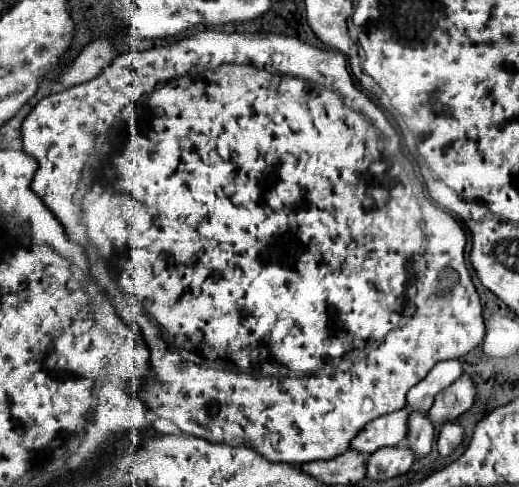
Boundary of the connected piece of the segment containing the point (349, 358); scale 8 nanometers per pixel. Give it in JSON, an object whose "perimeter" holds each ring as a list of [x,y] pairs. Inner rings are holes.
{"perimeter":[[[205,30],[169,46],[151,48],[147,52],[121,54],[91,82],[67,88],[59,94],[45,96],[23,122],[21,128],[23,150],[39,162],[39,170],[35,172],[31,184],[33,192],[63,222],[71,240],[87,244],[85,224],[81,222],[81,206],[75,204],[73,196],[81,182],[85,160],[95,152],[95,138],[99,134],[105,134],[121,116],[121,112],[131,102],[139,100],[143,94],[147,94],[145,96],[147,118],[151,120],[153,116],[155,130],[125,130],[123,134],[125,140],[121,150],[113,152],[111,156],[117,182],[109,184],[105,182],[105,186],[99,186],[99,190],[95,186],[95,190],[89,192],[83,200],[83,216],[87,222],[87,234],[93,244],[109,240],[111,246],[119,252],[119,256],[125,256],[125,266],[119,274],[119,284],[129,296],[123,294],[123,290],[119,290],[119,284],[113,278],[97,278],[97,280],[111,294],[117,314],[127,324],[133,322],[141,328],[143,338],[151,350],[151,366],[157,378],[155,382],[143,386],[141,398],[155,416],[167,418],[173,424],[177,424],[179,430],[197,438],[205,438],[209,442],[225,442],[231,446],[249,444],[253,450],[257,450],[263,458],[271,462],[305,464],[313,460],[329,460],[343,454],[349,448],[351,438],[359,434],[359,430],[367,422],[383,414],[401,410],[405,406],[405,394],[409,392],[409,388],[421,382],[437,362],[461,358],[465,356],[465,352],[469,352],[483,340],[485,334],[483,308],[479,302],[479,294],[471,282],[471,274],[465,266],[465,254],[463,254],[467,240],[465,230],[450,213],[431,204],[423,196],[423,192],[415,188],[415,194],[421,202],[419,206],[417,198],[411,192],[411,186],[407,186],[405,173],[413,171],[411,167],[414,166],[403,150],[400,133],[393,123],[385,118],[385,113],[357,87],[348,70],[345,56],[337,50],[315,48],[293,36],[243,34],[243,32],[223,34]],[[409,283],[413,283],[411,287],[416,289],[416,295],[413,302],[408,298],[405,306],[403,300]],[[131,296],[137,300],[137,306],[131,304]],[[147,314],[169,334],[181,332],[183,336],[187,336],[189,348],[195,350],[205,360],[191,362],[183,358],[181,352],[177,352],[167,344],[161,328]]]}

